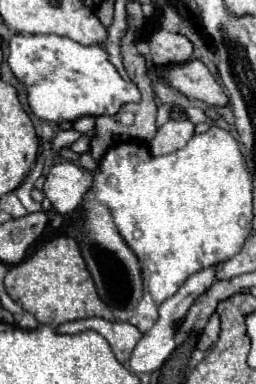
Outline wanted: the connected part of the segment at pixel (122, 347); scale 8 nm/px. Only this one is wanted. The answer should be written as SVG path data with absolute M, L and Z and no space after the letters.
M84 318L84 320L74 320L74 322L64 322L56 328L56 332L70 334L70 336L78 332L86 332L86 330L94 330L102 334L108 340L108 344L112 346L114 356L120 362L128 362L132 348L136 346L136 342L142 336L142 332L130 322L120 322L120 320L108 322L104 318Z

